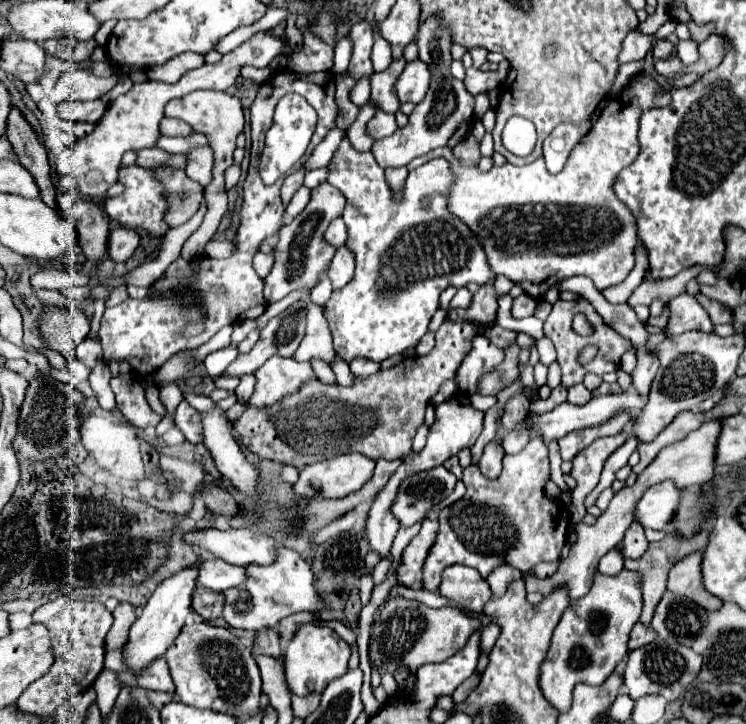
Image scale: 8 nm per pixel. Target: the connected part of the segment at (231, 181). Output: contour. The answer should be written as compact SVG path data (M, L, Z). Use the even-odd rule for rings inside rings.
M233 164L230 168L225 171L224 179L225 179L225 188L226 190L230 190L236 186L239 181L241 174L240 165Z

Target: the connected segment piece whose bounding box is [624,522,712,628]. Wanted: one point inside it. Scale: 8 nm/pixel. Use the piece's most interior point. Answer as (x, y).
(661, 556)

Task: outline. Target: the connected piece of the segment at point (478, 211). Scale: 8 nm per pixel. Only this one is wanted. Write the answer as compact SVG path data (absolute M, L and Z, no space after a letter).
M640 72L620 96L610 100L608 108L600 114L594 128L588 132L586 140L574 148L574 152L568 156L564 170L558 174L548 174L544 158L536 158L532 164L526 166L512 166L512 164L492 166L490 172L480 174L476 166L474 168L460 166L460 162L452 156L450 148L436 148L420 158L414 158L408 164L408 168L416 168L432 158L446 158L450 162L454 180L448 192L448 210L454 216L458 216L474 232L474 236L478 236L478 242L486 252L490 268L496 274L504 274L514 284L522 286L524 292L534 300L542 300L544 292L554 286L550 284L550 280L564 280L572 276L588 276L594 282L594 286L602 292L610 286L620 284L634 268L634 248L638 242L634 216L614 196L612 186L618 172L630 166L640 152L638 122L642 112L670 104L668 94L662 96L654 94L658 90L660 86L654 90L654 80L648 74Z

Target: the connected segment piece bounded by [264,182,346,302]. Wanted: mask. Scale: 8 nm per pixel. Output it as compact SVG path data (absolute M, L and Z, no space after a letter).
M322 182L312 190L308 206L280 230L280 240L274 248L274 266L264 278L264 296L268 302L284 300L288 294L302 288L314 288L320 282L336 252L336 248L324 240L324 232L328 228L328 222L342 214L344 204L346 202L342 194L328 182Z

